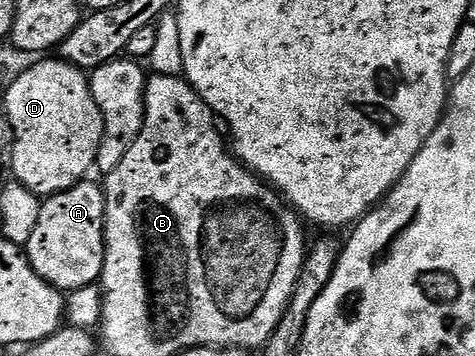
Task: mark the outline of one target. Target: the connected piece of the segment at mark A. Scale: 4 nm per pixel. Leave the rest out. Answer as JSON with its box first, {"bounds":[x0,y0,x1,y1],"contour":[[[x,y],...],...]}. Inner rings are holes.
{"bounds":[25,181,105,293],"contour":[[[84,181],[42,200],[40,217],[25,246],[27,260],[44,281],[64,293],[100,282],[105,261],[105,197],[97,182]]]}

